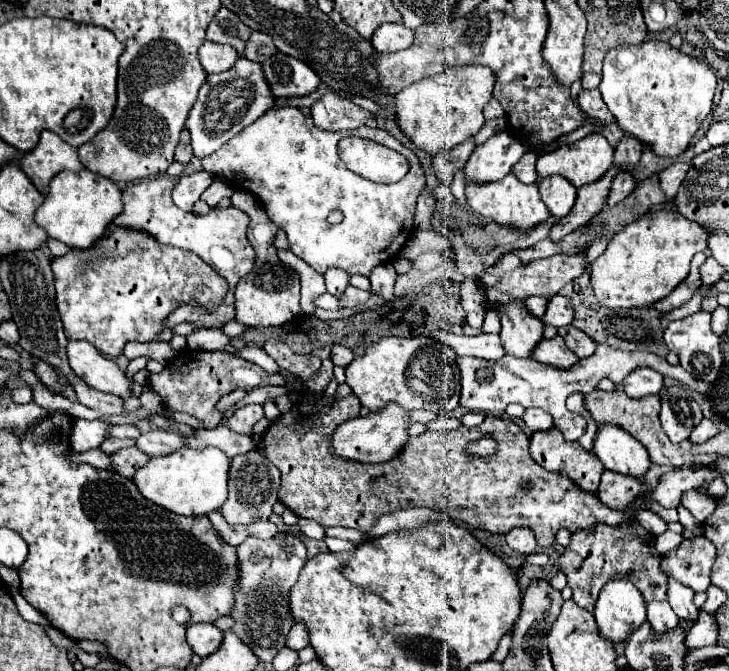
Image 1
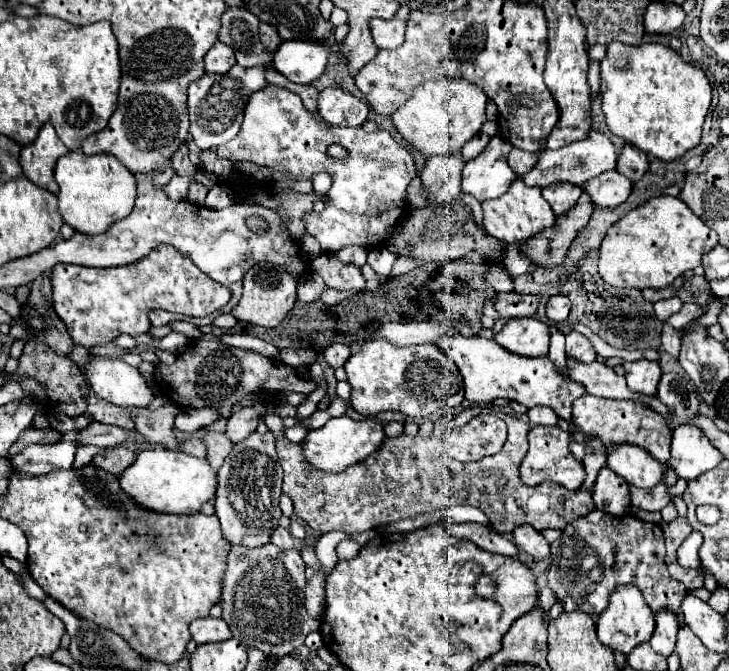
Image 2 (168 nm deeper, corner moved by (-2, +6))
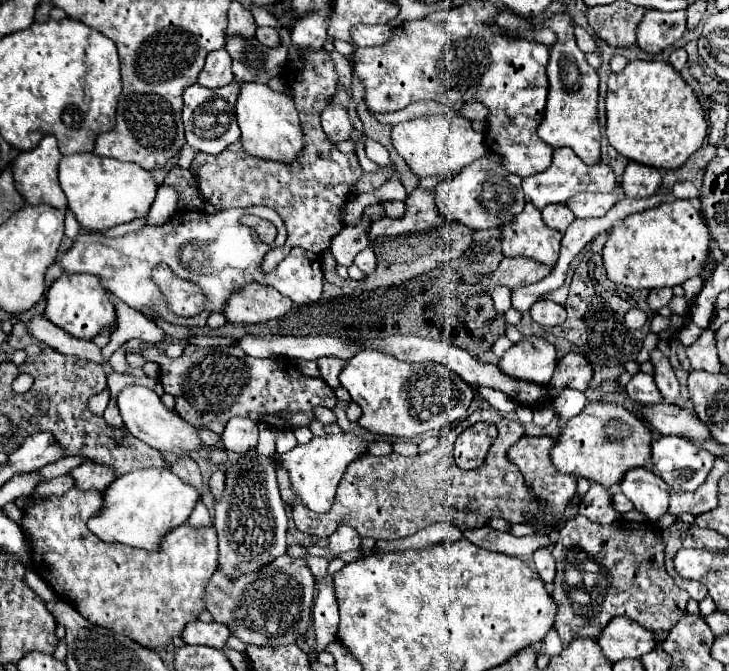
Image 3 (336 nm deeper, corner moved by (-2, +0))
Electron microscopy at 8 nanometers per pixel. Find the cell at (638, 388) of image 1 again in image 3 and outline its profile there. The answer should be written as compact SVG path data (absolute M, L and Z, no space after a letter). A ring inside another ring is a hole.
M643 371L635 373L635 375L631 377L631 381L627 383L625 389L627 389L627 393L631 395L631 399L635 399L635 401L639 401L639 403L643 403L643 405L663 401L663 397L661 397L661 393L659 393L655 381L653 381L653 375L643 373Z

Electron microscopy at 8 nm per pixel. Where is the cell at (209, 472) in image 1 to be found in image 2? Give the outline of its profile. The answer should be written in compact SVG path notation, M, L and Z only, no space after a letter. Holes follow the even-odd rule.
M155 447L137 455L133 467L123 471L123 475L119 477L119 485L143 509L155 513L185 515L197 513L203 503L213 499L217 491L217 475L213 475L213 469L209 467L207 459L197 459L187 453L165 451L163 447Z

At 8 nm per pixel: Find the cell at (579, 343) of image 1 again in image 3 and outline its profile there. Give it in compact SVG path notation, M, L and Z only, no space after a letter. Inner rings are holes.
M569 351L559 363L553 379L549 381L551 385L551 395L563 391L565 387L573 387L579 391L585 391L589 387L589 381L593 377L593 367L581 353Z

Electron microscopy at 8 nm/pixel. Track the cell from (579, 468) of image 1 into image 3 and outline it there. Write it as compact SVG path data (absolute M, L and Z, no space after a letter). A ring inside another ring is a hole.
M521 437L511 449L509 449L509 459L519 467L523 473L527 485L533 489L535 495L539 495L545 501L545 515L531 521L533 525L555 525L557 519L561 519L563 509L569 505L571 497L577 491L577 477L561 473L553 467L551 461L551 449L555 445L553 437Z

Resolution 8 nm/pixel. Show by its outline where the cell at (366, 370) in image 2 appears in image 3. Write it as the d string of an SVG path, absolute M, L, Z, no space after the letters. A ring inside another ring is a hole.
M363 349L349 359L339 379L363 411L359 425L373 433L395 437L415 437L431 429L441 429L443 425L465 417L473 401L471 387L451 369L433 361L397 361L395 357L373 349Z

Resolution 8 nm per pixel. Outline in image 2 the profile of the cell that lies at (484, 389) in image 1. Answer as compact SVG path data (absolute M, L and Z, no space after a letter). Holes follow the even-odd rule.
M445 333L441 339L437 339L433 345L437 345L441 351L445 351L455 365L459 367L465 383L465 399L473 403L491 403L493 399L507 399L517 401L525 405L527 409L535 405L551 407L561 419L571 423L571 405L575 399L579 399L585 393L585 387L579 383L573 383L571 379L563 379L557 369L553 367L551 359L521 359L521 355L509 355L503 347L497 347L493 339L481 339L481 337L463 337L457 333L455 337Z

